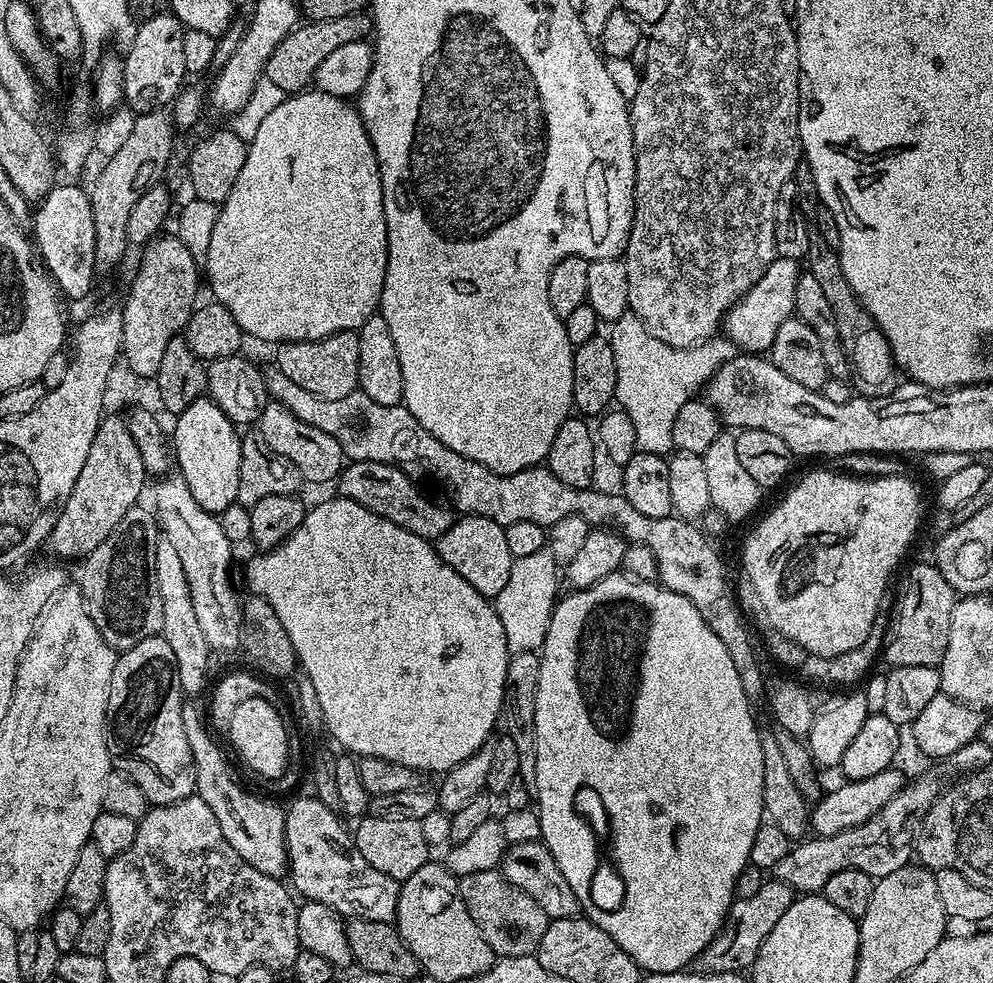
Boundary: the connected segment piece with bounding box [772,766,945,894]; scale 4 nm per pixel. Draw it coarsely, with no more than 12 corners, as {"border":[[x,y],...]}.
{"border":[[928,770],[866,822],[797,843],[772,870],[816,894],[831,875],[904,868],[945,787]]}

